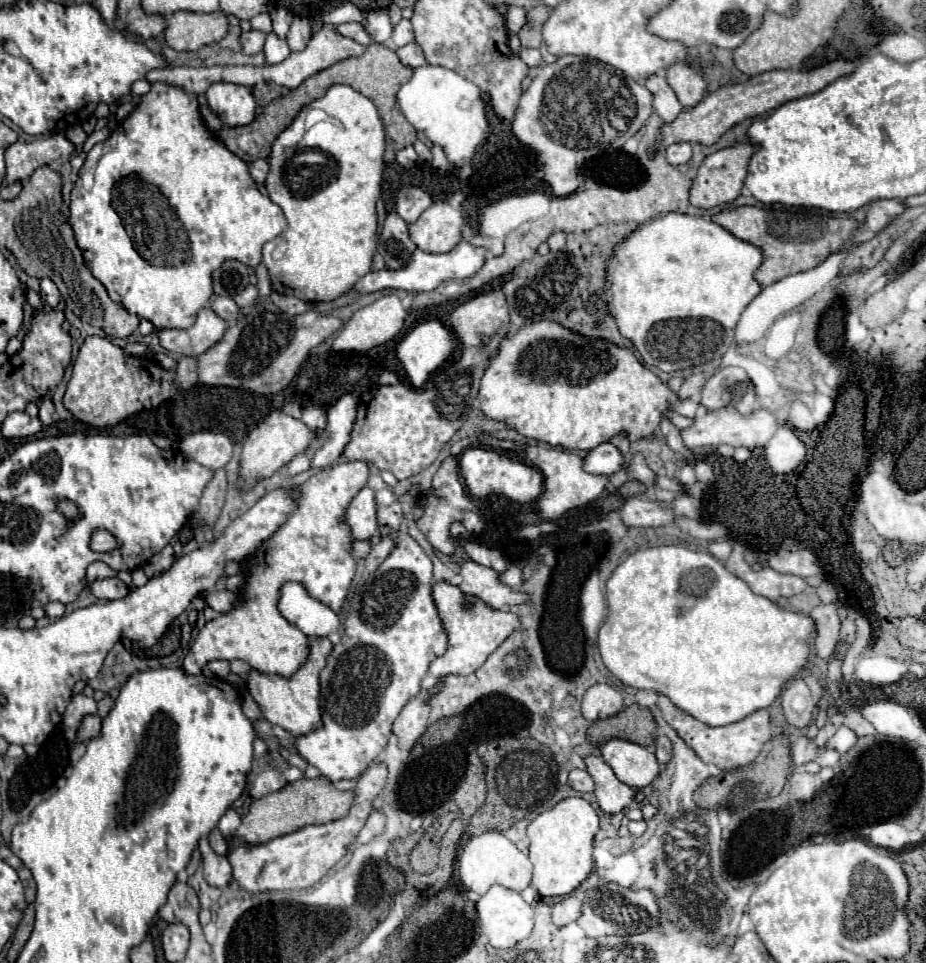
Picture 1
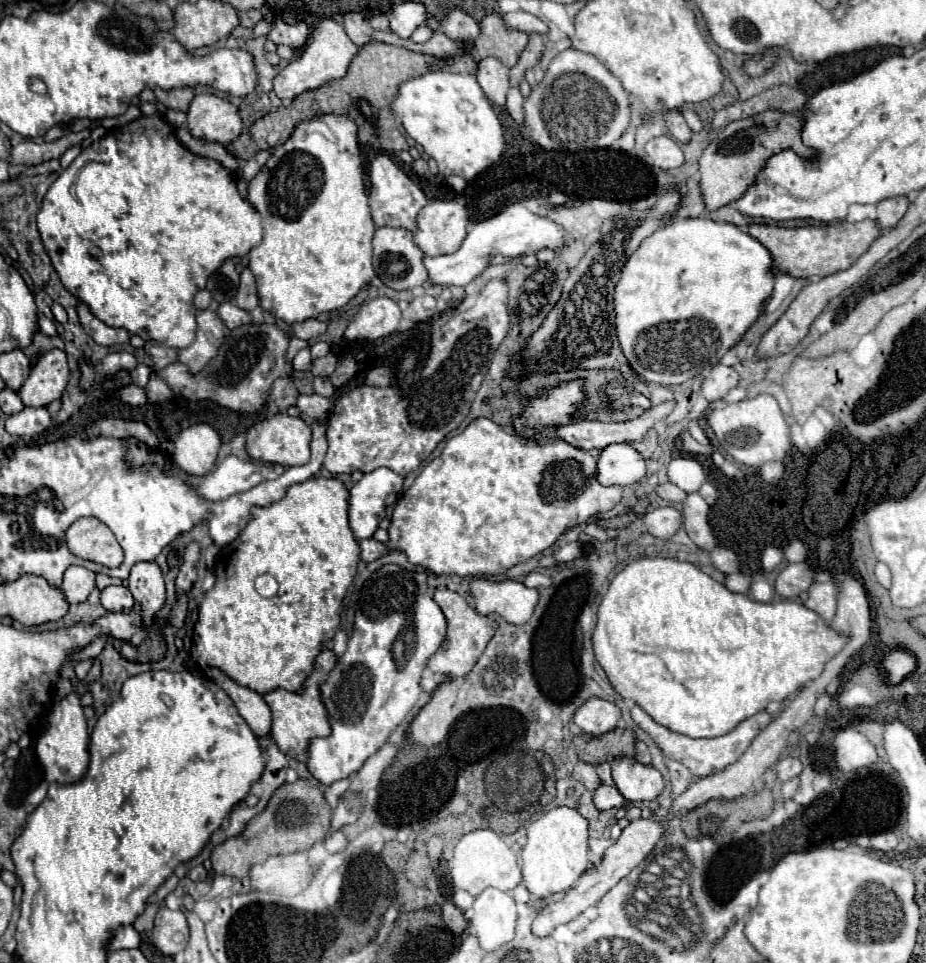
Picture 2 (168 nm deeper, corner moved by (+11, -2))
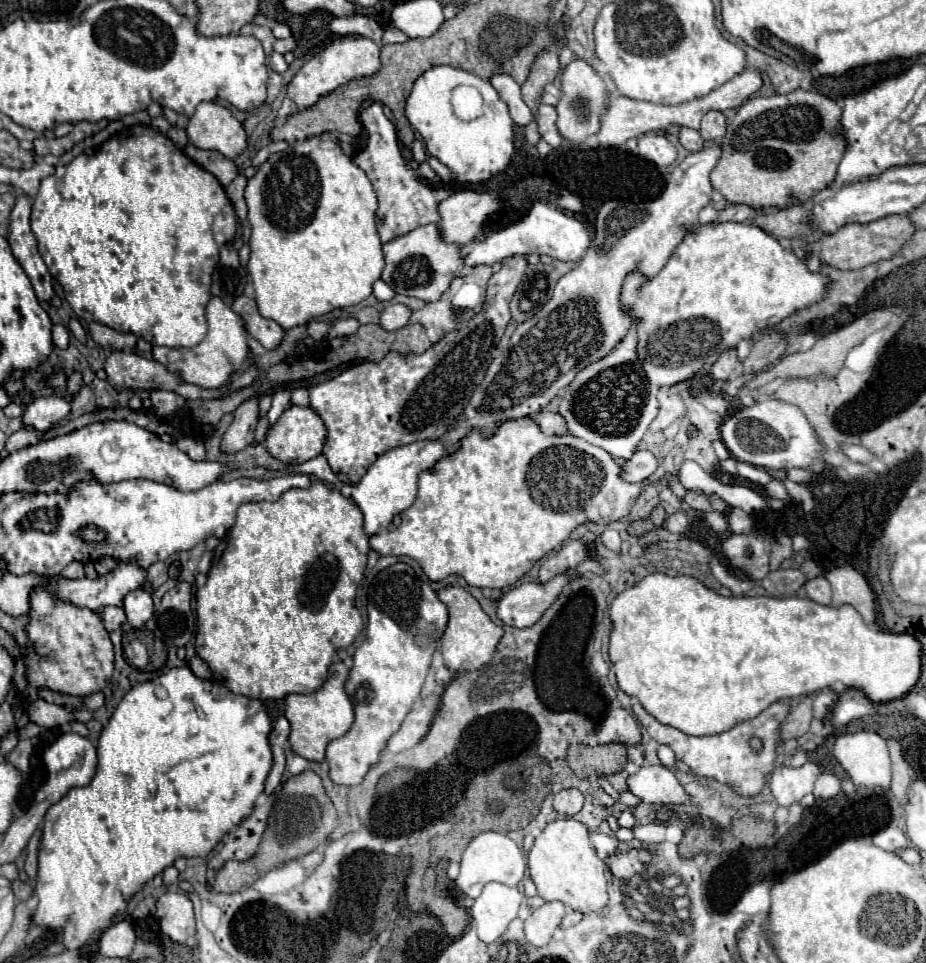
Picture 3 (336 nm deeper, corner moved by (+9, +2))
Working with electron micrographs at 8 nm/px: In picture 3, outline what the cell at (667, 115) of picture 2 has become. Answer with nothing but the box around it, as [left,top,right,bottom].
[679,127,703,151]

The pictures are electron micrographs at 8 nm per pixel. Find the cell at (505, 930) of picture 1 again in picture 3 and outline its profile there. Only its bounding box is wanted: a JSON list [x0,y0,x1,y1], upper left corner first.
[471,883,523,943]

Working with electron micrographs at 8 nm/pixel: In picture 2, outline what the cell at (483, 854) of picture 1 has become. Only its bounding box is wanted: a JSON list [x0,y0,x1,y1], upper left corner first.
[449,829,521,895]

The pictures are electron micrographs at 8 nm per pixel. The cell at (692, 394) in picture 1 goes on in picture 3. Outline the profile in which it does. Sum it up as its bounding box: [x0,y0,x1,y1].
[533,411,569,435]

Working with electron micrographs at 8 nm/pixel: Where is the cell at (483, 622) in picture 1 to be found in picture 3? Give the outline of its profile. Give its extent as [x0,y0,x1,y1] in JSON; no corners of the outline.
[439,587,503,671]

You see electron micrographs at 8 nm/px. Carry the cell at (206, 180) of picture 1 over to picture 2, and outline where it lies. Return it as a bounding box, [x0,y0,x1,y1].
[37,113,263,349]

